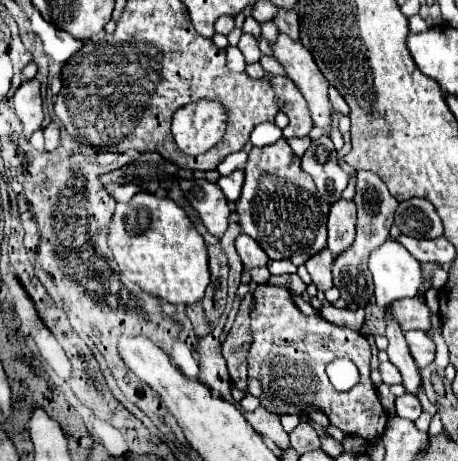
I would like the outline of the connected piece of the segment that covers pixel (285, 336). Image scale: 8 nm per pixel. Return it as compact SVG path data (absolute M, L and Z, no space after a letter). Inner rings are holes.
M259 285L253 295L257 303L251 311L253 343L247 353L249 393L255 395L267 411L303 415L319 409L329 417L331 425L339 427L345 435L357 435L365 441L381 439L387 425L387 413L369 379L371 351L367 339L359 331L335 327L323 317L303 315L293 305L285 287ZM339 357L351 359L361 373L359 383L345 393L333 389L325 373L325 367Z

